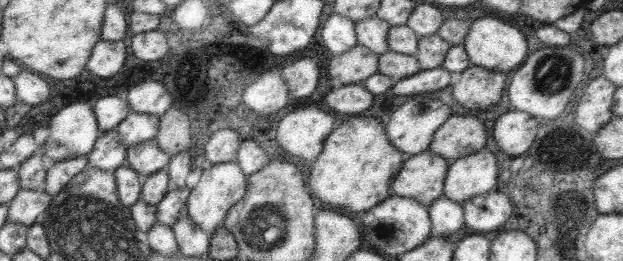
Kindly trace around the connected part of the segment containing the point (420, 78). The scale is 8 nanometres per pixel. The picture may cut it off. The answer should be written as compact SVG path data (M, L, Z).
M436 67L432 70L420 69L416 74L396 80L396 84L390 89L394 96L413 97L417 94L434 93L450 84L450 71L444 67Z

